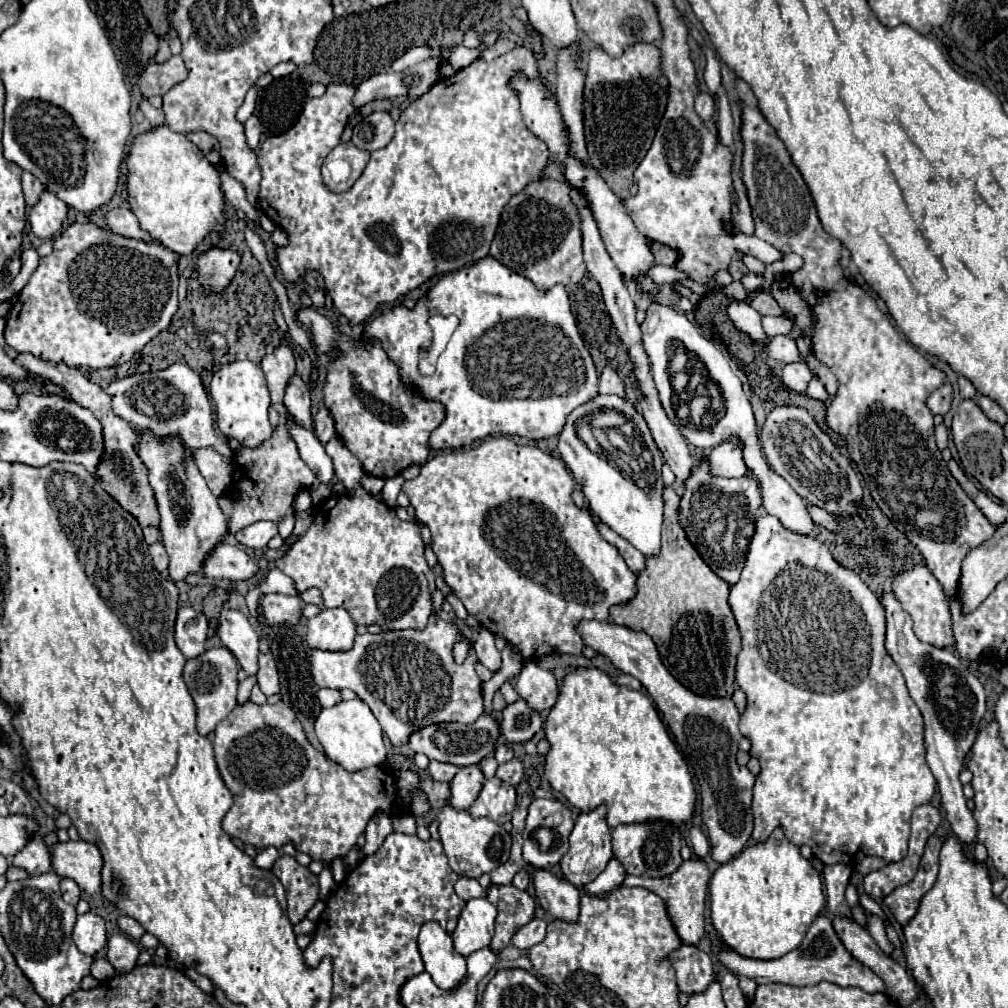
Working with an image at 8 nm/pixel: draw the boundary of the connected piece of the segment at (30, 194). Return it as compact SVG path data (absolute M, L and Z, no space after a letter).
M22 172L22 188L24 188L24 198L26 198L26 204L28 206L34 206L40 192L44 190L42 182L32 174L32 172Z

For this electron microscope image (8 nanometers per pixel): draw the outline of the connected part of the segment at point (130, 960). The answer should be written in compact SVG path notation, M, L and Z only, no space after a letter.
M118 932L108 938L108 962L118 972L130 972L136 966L138 954L140 954L140 948L126 934Z

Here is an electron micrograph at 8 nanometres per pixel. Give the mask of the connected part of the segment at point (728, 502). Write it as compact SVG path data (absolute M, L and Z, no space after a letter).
M702 456L698 460L684 484L684 494L680 496L678 508L678 522L684 528L688 542L698 550L710 570L730 586L740 580L740 572L750 550L750 540L756 532L760 506L762 494L760 484L754 476L742 476L734 480L714 476L708 456Z

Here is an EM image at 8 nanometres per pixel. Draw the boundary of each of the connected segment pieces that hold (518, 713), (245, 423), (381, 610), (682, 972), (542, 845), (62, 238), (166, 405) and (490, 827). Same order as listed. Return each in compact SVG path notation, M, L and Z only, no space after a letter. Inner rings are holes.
M522 698L504 708L502 720L502 736L508 744L528 742L534 734L538 734L544 726L544 716L538 710L532 710Z
M242 360L222 366L210 382L210 396L216 404L216 424L224 436L236 438L244 446L256 446L272 436L268 419L271 398L259 365Z
M332 438L326 446L326 452L334 460L336 478L352 490L346 496L332 496L314 508L314 524L310 530L292 544L290 552L284 558L276 560L276 566L288 574L298 592L316 586L322 592L326 608L344 608L358 626L378 624L382 630L424 630L432 610L432 594L436 590L434 572L424 558L424 542L420 528L412 522L402 522L396 516L396 510L384 502L372 498L372 494L360 488L360 478L364 476L362 464L344 448L340 438Z
M682 944L676 952L672 952L672 966L676 970L676 982L680 992L688 996L706 992L714 980L710 956L696 946Z
M534 798L528 808L526 828L522 832L524 838L524 860L534 868L552 868L560 862L560 858L568 850L568 836L574 828L572 812L566 804L560 800L548 800L548 798ZM560 816L560 820L556 820Z
M76 222L76 224L70 224L60 236L52 240L52 254L40 258L38 268L30 276L28 284L18 294L18 298L12 302L12 308L6 316L4 338L6 338L6 344L12 346L16 352L28 352L46 362L54 362L54 364L62 362L68 368L106 368L106 366L112 368L112 366L120 366L128 362L138 350L142 350L150 340L154 340L162 330L166 330L176 310L178 310L178 260L172 250L164 248L160 242L144 242L144 240L118 236L110 230L96 226L94 222L84 222L84 224Z
M172 364L166 370L134 374L124 380L110 382L104 390L112 398L114 414L126 420L134 430L152 432L160 438L178 436L190 450L212 448L222 456L232 456L226 438L214 430L214 412L208 392L204 390L200 376L186 364Z
M444 806L444 810L438 816L440 822L440 840L444 846L444 852L450 860L450 868L458 876L466 878L480 878L482 874L492 872L500 864L504 864L510 856L512 836L494 820L488 818L472 818L466 810L454 810Z

